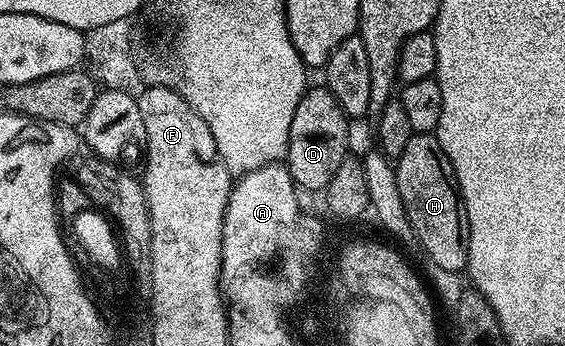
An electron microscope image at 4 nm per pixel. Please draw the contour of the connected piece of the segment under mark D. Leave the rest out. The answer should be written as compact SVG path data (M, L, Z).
M309 86L304 96L298 101L298 109L294 109L294 117L290 121L290 141L288 142L288 158L286 166L297 188L308 191L323 192L330 185L330 177L338 165L349 154L348 126L350 120L345 115L338 101L328 92L327 86Z

